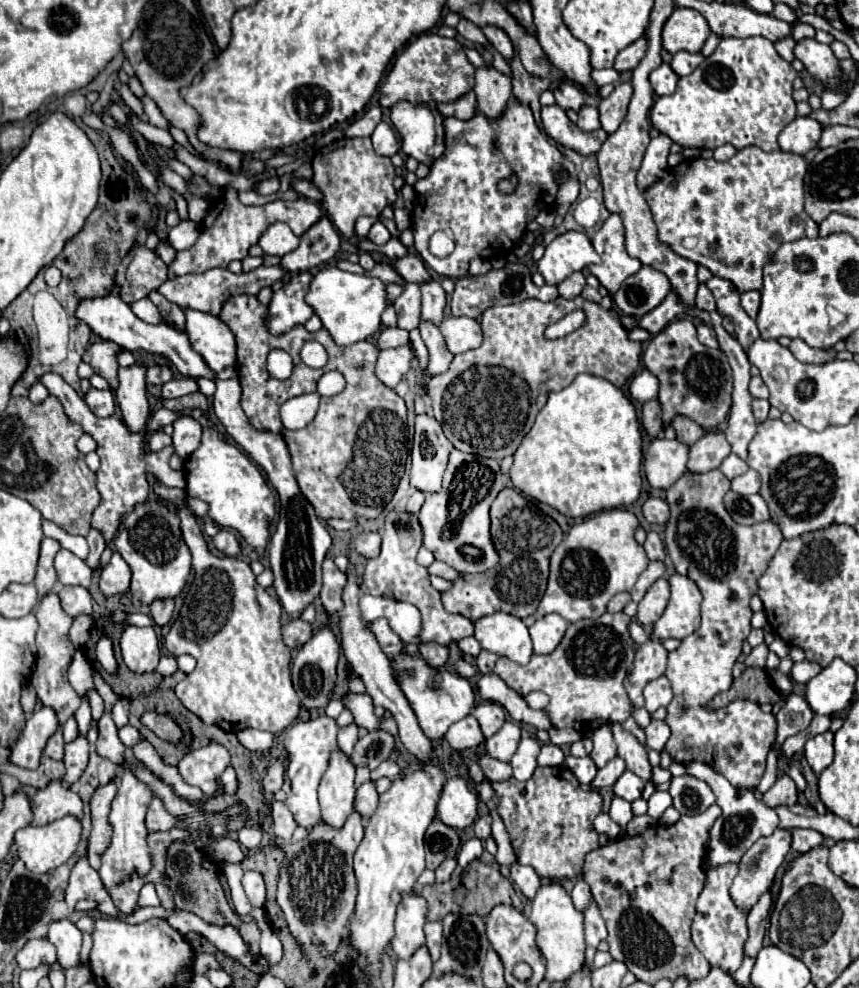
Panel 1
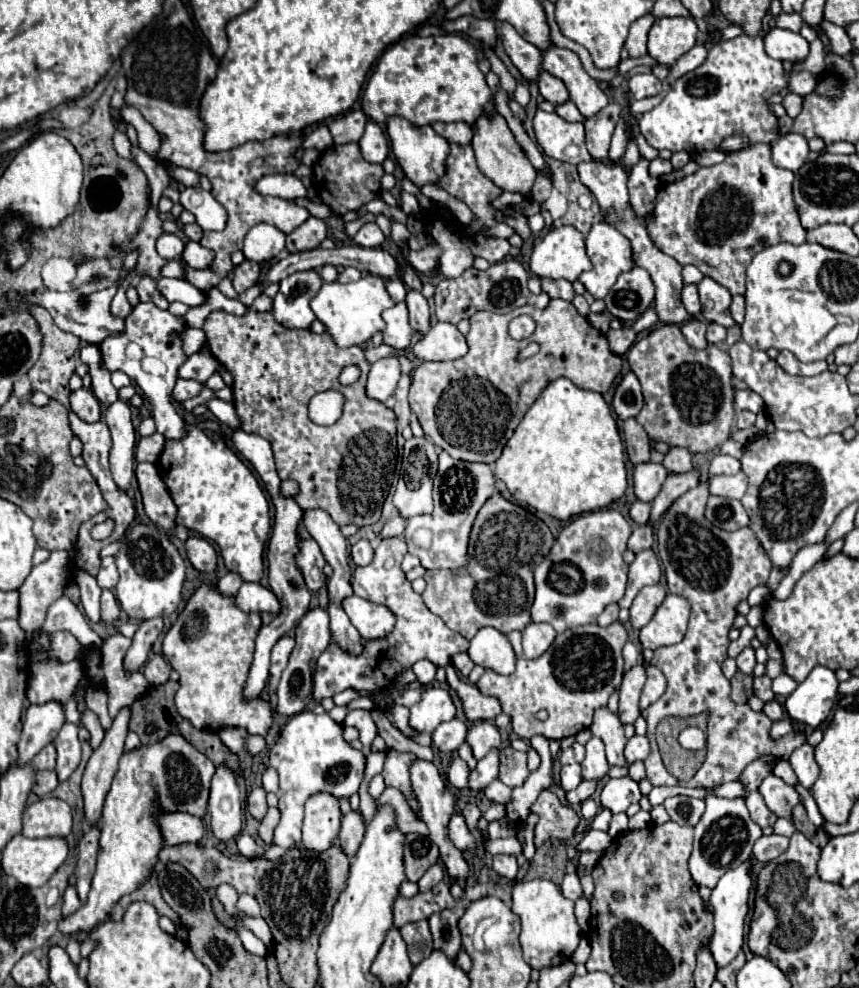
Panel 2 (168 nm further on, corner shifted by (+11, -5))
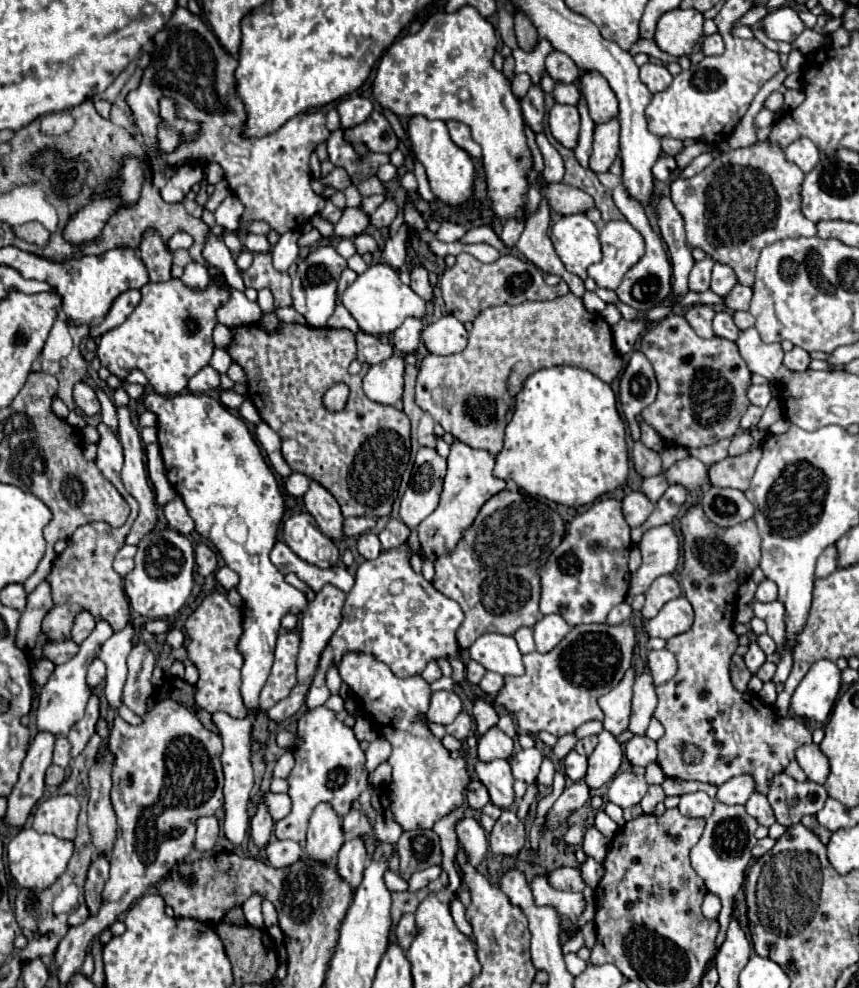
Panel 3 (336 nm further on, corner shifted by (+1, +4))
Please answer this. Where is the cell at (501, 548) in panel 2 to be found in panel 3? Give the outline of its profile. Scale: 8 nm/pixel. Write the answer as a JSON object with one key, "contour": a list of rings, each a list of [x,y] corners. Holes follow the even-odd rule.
{"contour":[[[502,490],[500,494],[492,496],[482,510],[478,512],[476,520],[468,530],[464,530],[456,550],[436,558],[436,576],[432,580],[434,588],[446,594],[448,598],[456,600],[466,614],[460,630],[456,632],[460,650],[472,646],[476,638],[486,632],[506,634],[512,636],[520,626],[534,626],[540,620],[538,600],[540,600],[540,568],[546,564],[552,550],[564,538],[564,522],[556,510],[546,506],[544,502],[536,500],[534,496],[524,496],[522,492],[508,492]]]}

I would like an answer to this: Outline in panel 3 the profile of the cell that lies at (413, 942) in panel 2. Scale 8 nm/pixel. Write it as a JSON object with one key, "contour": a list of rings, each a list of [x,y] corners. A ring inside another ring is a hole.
{"contour":[[[404,914],[396,926],[396,944],[402,950],[408,950],[408,946],[412,944],[416,936],[416,922],[414,922],[414,914]]]}

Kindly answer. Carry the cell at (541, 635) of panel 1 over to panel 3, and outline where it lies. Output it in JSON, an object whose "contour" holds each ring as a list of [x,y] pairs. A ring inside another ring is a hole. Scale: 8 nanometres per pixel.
{"contour":[[[550,614],[550,616],[542,616],[536,624],[534,624],[534,640],[536,640],[536,650],[538,652],[550,652],[554,646],[558,646],[558,642],[568,634],[568,624],[564,622],[562,616],[558,614]]]}

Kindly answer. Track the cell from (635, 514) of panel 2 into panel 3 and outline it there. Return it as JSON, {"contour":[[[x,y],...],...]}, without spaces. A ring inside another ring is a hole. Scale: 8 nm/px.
{"contour":[[[630,492],[622,500],[622,510],[628,526],[636,528],[648,520],[648,516],[654,510],[654,504],[642,492]]]}

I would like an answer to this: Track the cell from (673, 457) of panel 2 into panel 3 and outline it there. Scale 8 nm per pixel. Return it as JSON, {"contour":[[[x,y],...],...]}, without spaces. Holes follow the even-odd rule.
{"contour":[[[690,456],[686,460],[672,464],[666,470],[666,478],[668,478],[668,484],[680,484],[688,492],[694,492],[694,490],[700,490],[704,480],[708,478],[708,466],[702,464],[698,458]]]}

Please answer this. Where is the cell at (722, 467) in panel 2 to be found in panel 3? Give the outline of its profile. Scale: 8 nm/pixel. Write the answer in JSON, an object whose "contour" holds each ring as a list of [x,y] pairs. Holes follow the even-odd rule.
{"contour":[[[742,432],[742,434],[736,434],[736,436],[732,438],[728,452],[730,452],[730,456],[740,456],[740,454],[748,452],[750,446],[752,446],[752,436],[746,434],[746,432]]]}

